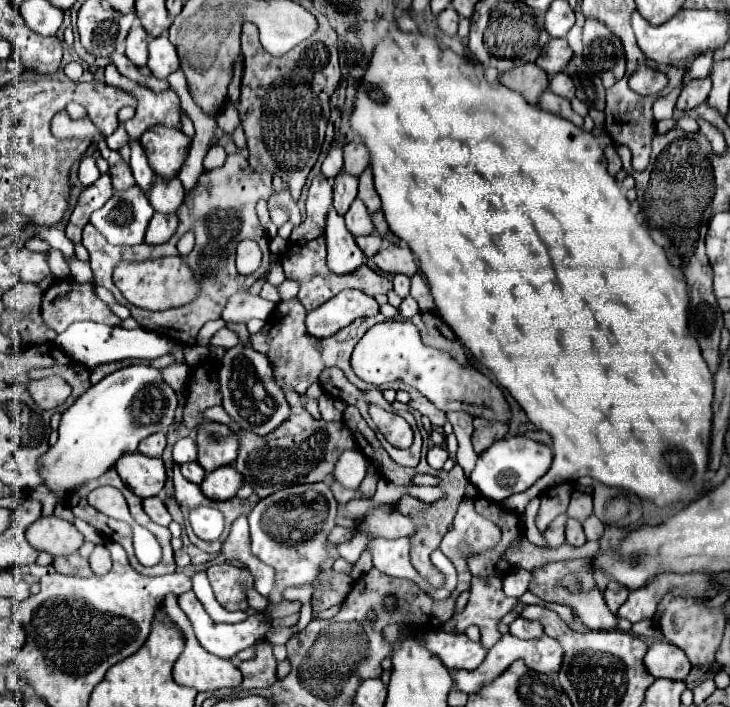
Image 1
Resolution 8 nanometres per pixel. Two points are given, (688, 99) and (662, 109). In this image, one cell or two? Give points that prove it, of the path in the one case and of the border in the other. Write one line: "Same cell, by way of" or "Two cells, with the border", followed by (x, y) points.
Two cells, with the border (677, 112), (675, 104), (677, 98), (679, 97), (679, 94), (681, 93), (682, 87)

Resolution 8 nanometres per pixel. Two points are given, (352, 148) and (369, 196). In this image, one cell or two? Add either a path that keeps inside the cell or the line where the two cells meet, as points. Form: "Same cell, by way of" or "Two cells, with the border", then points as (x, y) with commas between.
Two cells, with the border (358, 177), (363, 173), (363, 170), (366, 170), (368, 167), (370, 167)

